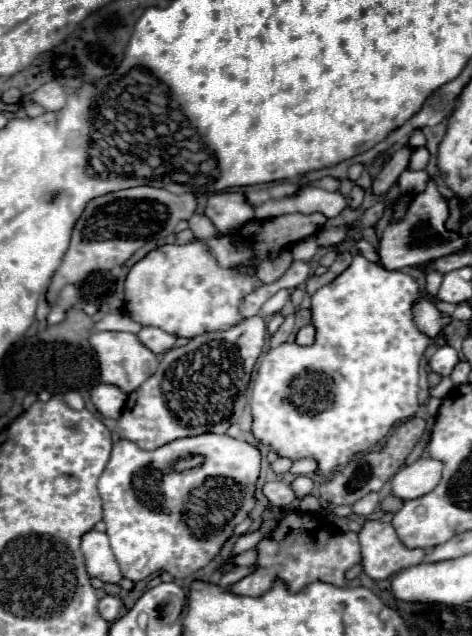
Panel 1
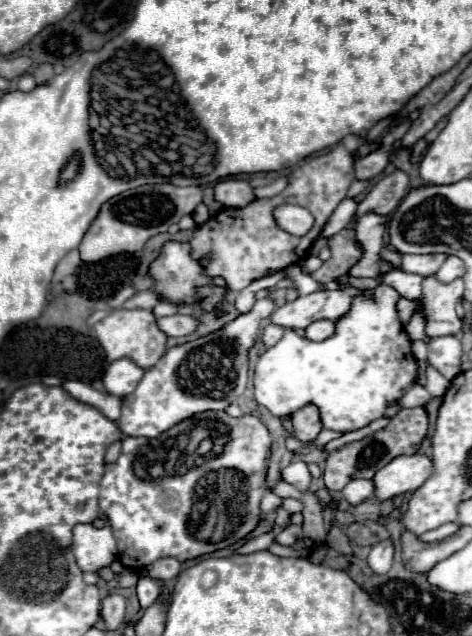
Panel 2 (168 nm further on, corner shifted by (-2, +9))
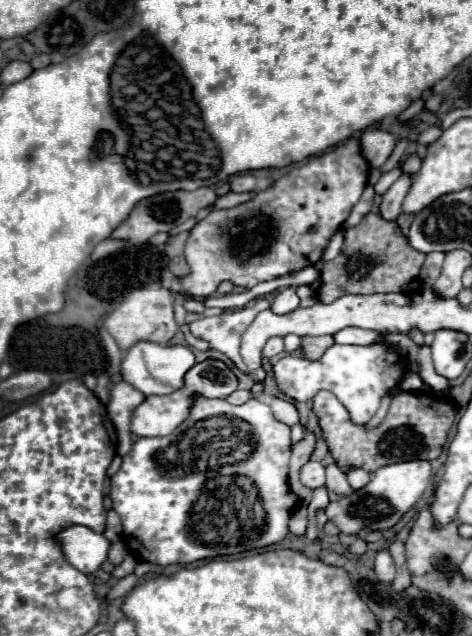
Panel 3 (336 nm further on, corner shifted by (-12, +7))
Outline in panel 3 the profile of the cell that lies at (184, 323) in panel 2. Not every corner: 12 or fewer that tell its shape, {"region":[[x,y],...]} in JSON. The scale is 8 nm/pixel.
{"region":[[244,307],[190,323],[236,369],[248,373],[240,357],[240,333],[260,309]]}

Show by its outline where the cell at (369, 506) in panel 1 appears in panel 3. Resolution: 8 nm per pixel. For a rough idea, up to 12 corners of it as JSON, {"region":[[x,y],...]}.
{"region":[[358,467],[348,469],[352,489],[360,489],[370,481],[370,473]]}

